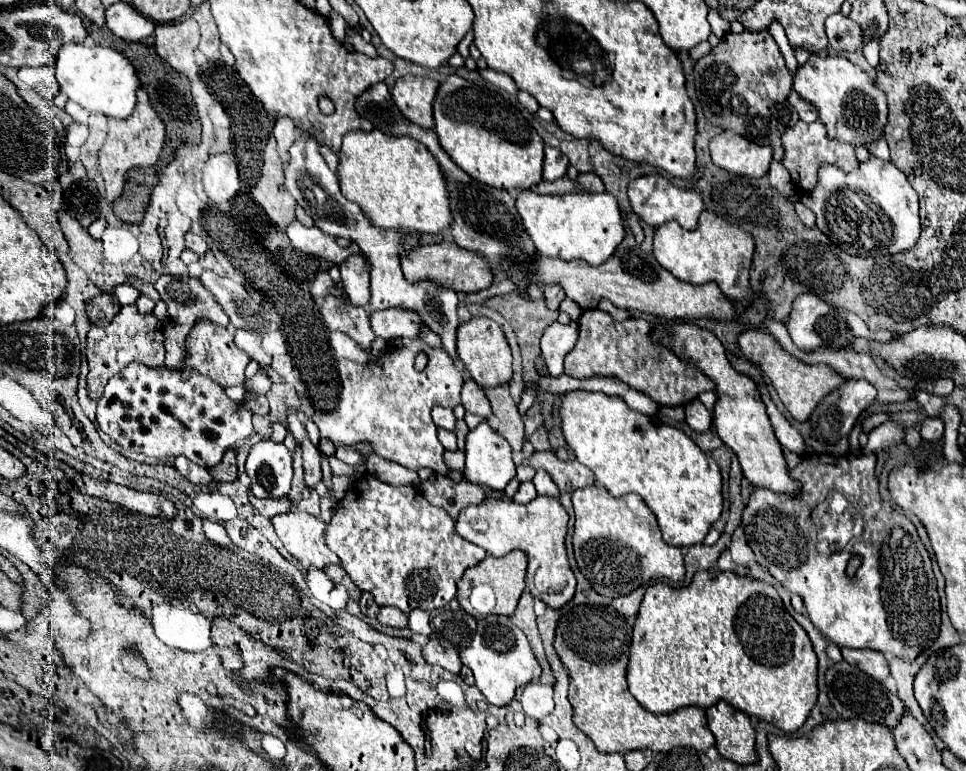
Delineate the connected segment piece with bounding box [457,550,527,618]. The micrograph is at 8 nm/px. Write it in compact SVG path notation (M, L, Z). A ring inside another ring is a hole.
M513 550L513 552L509 552L507 556L501 556L501 558L487 556L487 558L485 558L483 562L479 562L477 566L467 568L465 574L461 576L459 584L457 584L457 590L459 590L459 592L457 592L457 600L459 600L461 608L463 608L467 614L471 614L471 616L481 618L483 614L477 612L477 610L471 606L469 596L471 596L473 586L477 586L477 584L489 584L489 586L495 590L495 598L497 598L495 608L493 608L493 614L511 616L511 614L515 612L515 608L517 608L517 602L519 602L523 590L525 590L525 568L527 568L527 556L525 556L521 550Z

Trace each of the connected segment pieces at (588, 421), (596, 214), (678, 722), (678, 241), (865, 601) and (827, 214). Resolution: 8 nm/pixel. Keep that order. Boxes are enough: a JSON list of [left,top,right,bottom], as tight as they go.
[[559,392,723,546],[517,190,625,266],[555,606,715,752],[653,212,753,300],[741,456,941,662],[801,158,919,256]]

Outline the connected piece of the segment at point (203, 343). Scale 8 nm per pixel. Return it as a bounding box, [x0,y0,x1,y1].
[181,322,251,388]

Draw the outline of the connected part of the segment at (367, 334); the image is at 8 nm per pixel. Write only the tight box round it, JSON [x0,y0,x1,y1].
[321,286,375,350]

